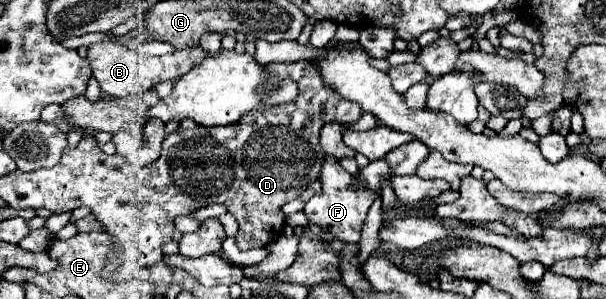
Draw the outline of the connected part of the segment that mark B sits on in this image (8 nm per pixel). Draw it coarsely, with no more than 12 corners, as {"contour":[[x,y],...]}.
{"contour":[[94,43],[88,63],[110,97],[144,93],[192,69],[190,59],[138,57]]}

